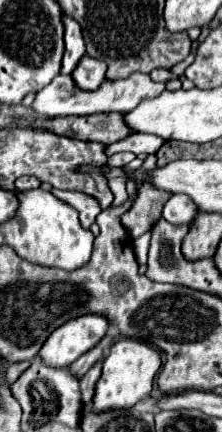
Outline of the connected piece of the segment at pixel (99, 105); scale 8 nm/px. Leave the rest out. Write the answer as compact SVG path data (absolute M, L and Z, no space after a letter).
M133 73L127 79L105 79L97 91L79 91L79 87L73 83L71 75L57 75L49 87L41 89L33 101L33 109L37 113L49 115L49 117L61 117L61 115L93 115L93 113L107 113L107 111L133 111L141 99L151 99L153 95L159 95L165 91L165 83L155 83L147 73Z

